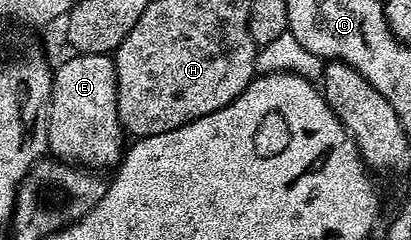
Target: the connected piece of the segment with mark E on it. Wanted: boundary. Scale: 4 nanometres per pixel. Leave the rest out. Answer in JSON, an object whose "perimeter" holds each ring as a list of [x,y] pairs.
{"perimeter":[[[72,54],[69,60],[55,65],[52,74],[52,105],[48,111],[48,152],[66,164],[83,166],[89,170],[115,169],[124,159],[126,133],[118,114],[118,86],[116,61],[111,55]]]}

